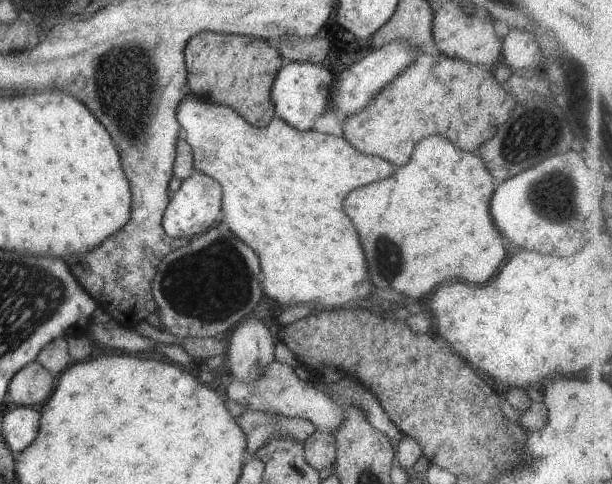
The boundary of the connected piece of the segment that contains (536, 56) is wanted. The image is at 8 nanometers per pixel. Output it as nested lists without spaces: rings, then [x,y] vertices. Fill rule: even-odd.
[[[509,29],[501,40],[499,64],[509,66],[510,70],[538,68],[541,61],[540,50],[532,36],[524,34],[524,30]]]

